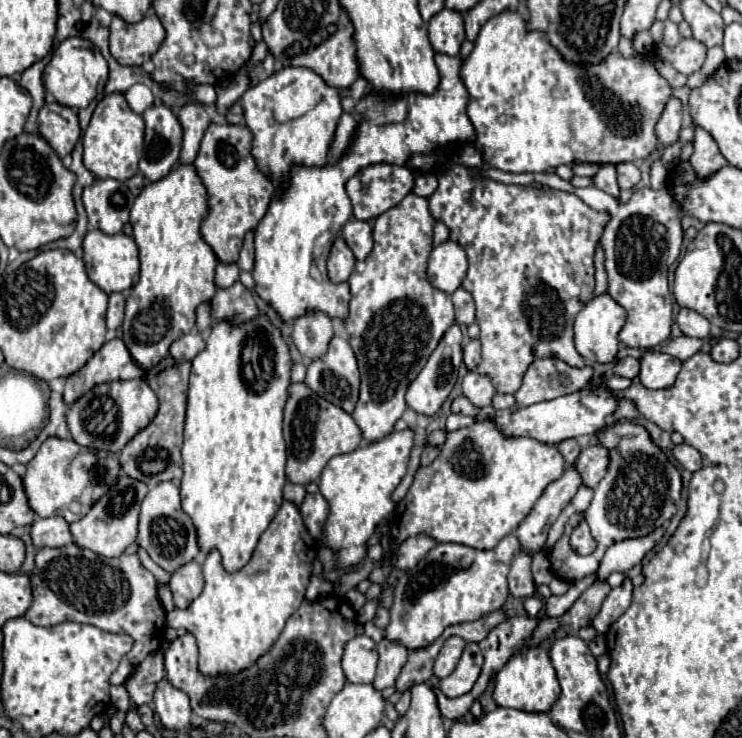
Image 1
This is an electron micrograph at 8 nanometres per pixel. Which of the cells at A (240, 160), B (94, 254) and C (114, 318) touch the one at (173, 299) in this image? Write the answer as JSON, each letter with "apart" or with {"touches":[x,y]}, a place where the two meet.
{"A":{"touches":[205,214]},"B":{"touches":[138,260]},"C":{"touches":[123,312]}}

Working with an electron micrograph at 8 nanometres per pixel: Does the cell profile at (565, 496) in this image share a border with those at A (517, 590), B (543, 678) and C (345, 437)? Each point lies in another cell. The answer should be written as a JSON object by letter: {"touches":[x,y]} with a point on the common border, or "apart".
{"A":{"touches":[525,552]},"B":"apart","C":"apart"}

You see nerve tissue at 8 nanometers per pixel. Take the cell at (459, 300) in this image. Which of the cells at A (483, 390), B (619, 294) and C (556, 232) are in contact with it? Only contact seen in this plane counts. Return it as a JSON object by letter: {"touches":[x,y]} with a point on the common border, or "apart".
{"A":"apart","B":"apart","C":{"touches":[473,300]}}

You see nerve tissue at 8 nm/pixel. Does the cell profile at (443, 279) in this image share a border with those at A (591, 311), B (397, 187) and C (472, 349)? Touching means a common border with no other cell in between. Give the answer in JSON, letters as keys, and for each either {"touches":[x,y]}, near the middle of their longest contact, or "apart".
{"A":"apart","B":"apart","C":"apart"}

